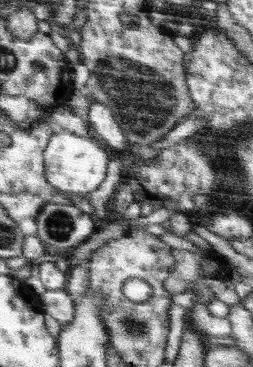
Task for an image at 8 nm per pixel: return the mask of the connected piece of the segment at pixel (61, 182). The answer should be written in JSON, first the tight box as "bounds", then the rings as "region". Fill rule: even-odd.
{"bounds":[44,130,108,195],"region":[[[58,130],[44,151],[44,177],[60,194],[82,195],[94,191],[104,181],[108,155],[98,141],[80,137],[72,131]]]}

